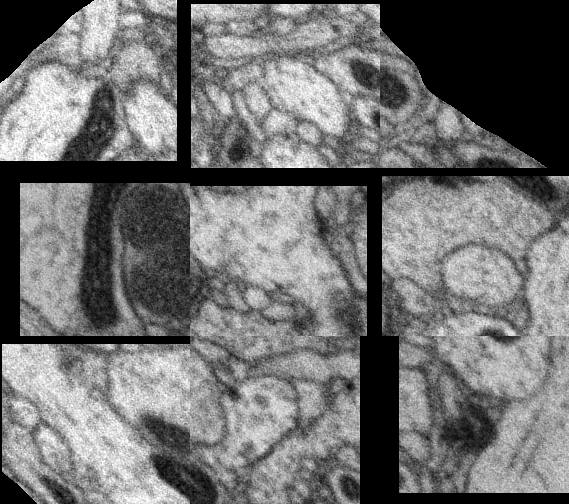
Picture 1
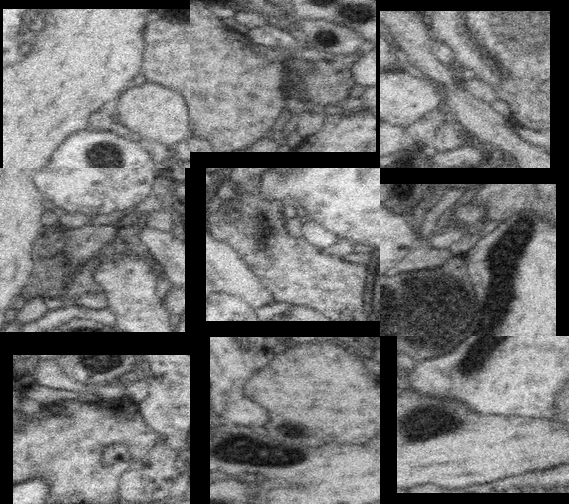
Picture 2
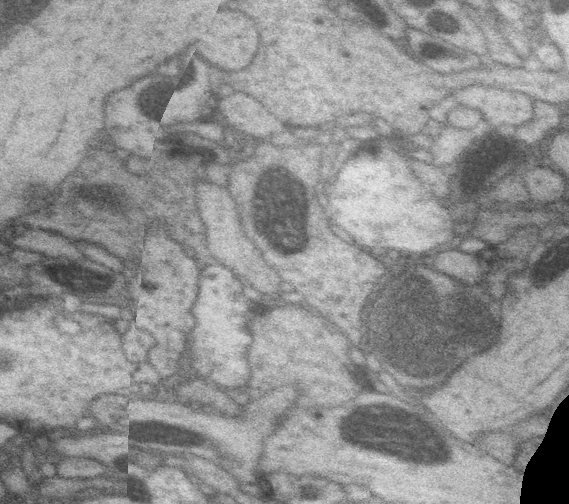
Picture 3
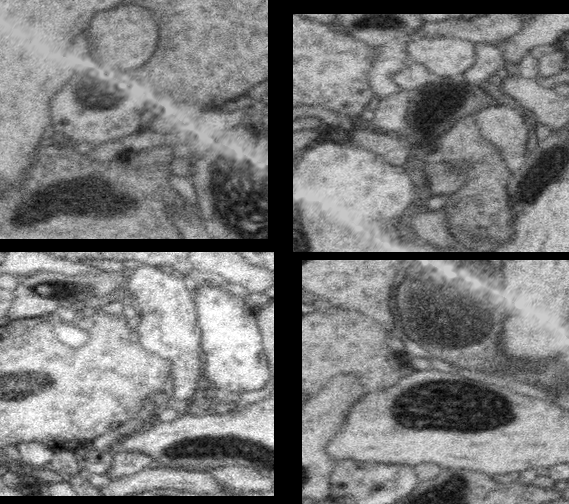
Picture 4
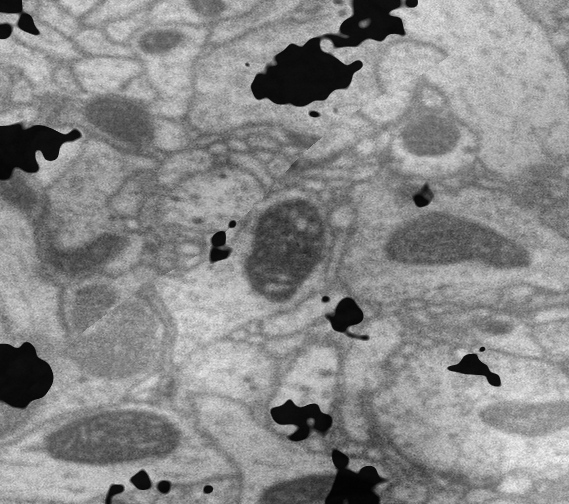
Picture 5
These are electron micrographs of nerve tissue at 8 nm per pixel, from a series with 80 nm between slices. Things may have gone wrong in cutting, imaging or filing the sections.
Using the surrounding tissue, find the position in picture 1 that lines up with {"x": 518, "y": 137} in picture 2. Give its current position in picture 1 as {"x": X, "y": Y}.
{"x": 163, "y": 24}

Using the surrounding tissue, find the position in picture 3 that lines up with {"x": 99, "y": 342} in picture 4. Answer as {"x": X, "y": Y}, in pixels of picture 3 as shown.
{"x": 91, "y": 338}

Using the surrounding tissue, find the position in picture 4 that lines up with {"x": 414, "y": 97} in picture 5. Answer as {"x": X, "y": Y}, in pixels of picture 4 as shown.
{"x": 92, "y": 43}

